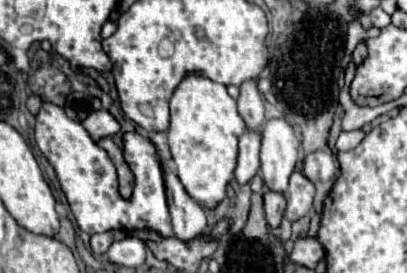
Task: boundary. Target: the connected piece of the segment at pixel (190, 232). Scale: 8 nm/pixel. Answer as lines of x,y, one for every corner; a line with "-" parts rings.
161,160
161,168
163,168
165,190
167,190
167,204
173,220
173,232
183,240
191,240
197,238
199,234
205,234
207,218
203,208
187,194
177,174
169,170
165,160

